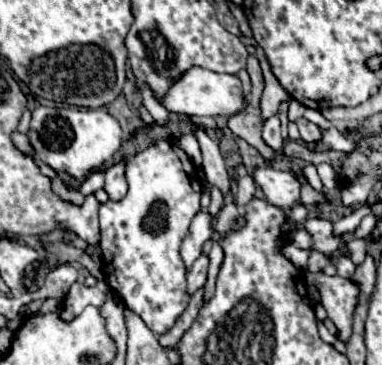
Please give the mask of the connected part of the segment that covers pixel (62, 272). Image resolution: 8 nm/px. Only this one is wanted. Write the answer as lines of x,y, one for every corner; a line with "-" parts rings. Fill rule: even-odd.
71,264
57,266
47,274
45,286
39,288
33,296
35,300
45,300
45,298
65,298
69,292
69,286
79,278
79,270
73,268

